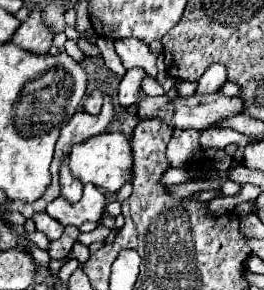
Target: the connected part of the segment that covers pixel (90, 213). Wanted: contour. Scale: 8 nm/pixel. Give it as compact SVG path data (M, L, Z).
M85 184L85 190L79 202L71 204L63 196L59 196L51 204L47 204L45 212L51 218L59 220L63 226L69 226L69 224L81 226L83 222L99 222L105 206L107 206L107 200L101 194L101 190L93 184Z

